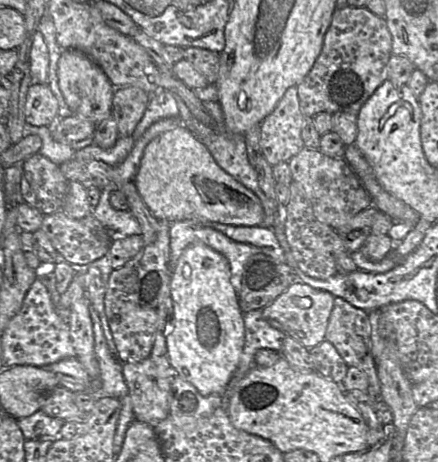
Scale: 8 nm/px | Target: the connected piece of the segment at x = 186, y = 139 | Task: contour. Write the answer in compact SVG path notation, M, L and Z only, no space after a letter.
M185 126L166 131L152 139L144 149L134 183L144 204L156 219L218 222L235 226L262 226L265 218L260 199L215 162L212 155Z

